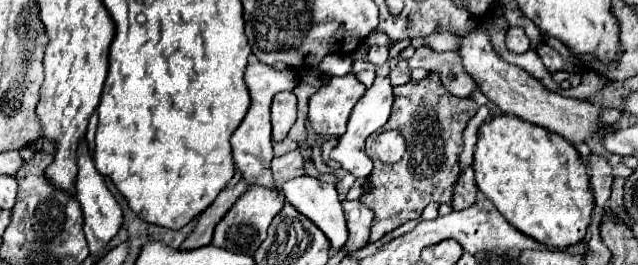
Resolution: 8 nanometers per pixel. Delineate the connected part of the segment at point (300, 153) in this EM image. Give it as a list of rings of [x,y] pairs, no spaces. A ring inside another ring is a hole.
[[[299,146],[297,150],[273,160],[271,170],[275,182],[287,182],[297,176],[305,176],[305,162],[311,160],[311,146]]]

